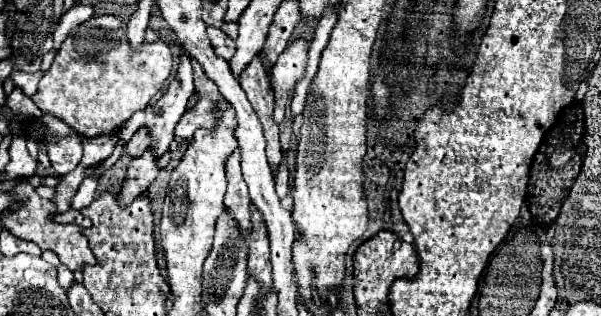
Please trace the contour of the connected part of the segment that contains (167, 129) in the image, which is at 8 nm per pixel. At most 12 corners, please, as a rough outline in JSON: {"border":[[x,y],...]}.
{"border":[[180,47],[176,79],[156,103],[118,129],[128,141],[140,125],[156,155],[174,141],[174,127],[194,93],[190,57]]}

